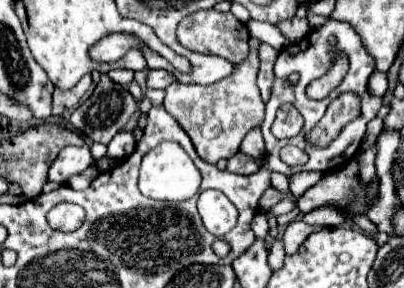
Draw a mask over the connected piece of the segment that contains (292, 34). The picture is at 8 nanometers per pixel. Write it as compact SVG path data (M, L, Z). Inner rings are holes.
M289 19L289 21L281 21L279 23L281 33L289 39L291 43L297 43L301 37L305 37L309 33L309 21L307 19Z

